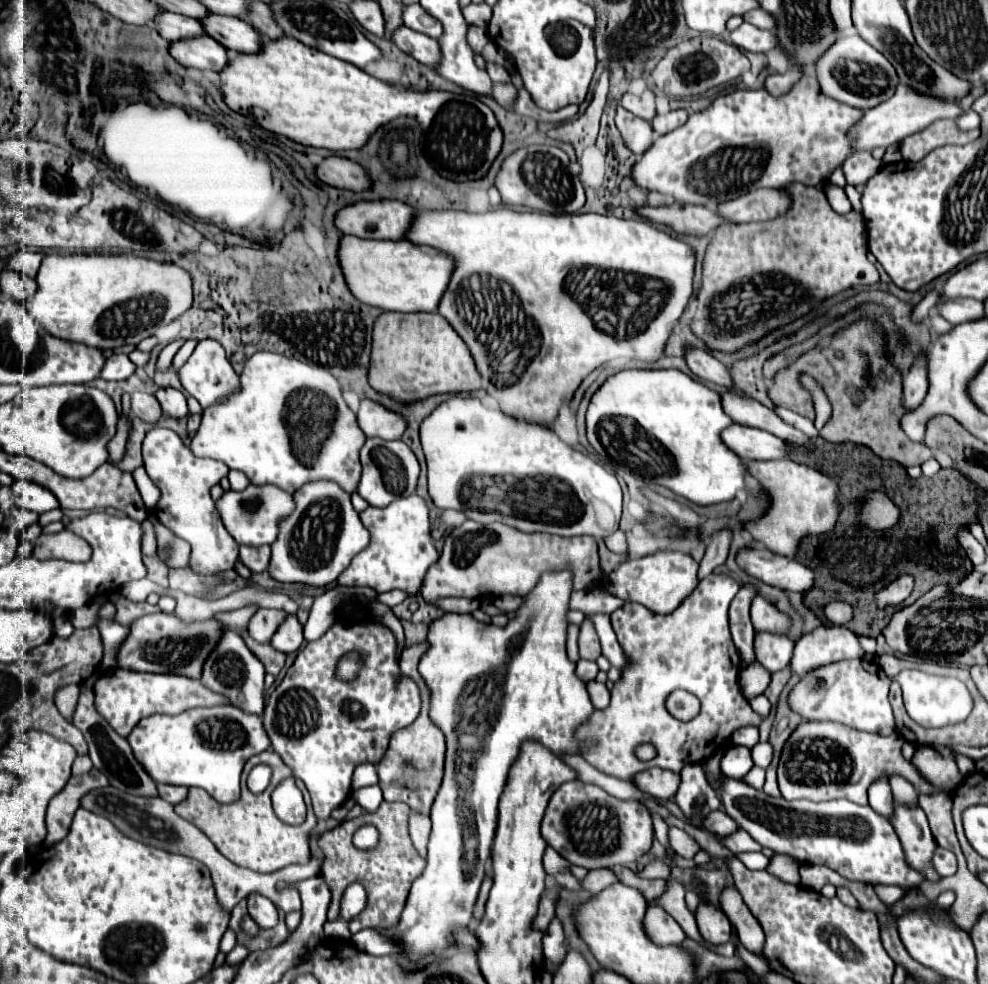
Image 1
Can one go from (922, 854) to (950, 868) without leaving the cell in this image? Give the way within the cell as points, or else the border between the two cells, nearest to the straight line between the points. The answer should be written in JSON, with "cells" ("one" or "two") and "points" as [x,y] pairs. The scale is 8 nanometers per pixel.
{"cells":"two","points":[[939,846],[934,852],[932,863],[937,873],[939,873],[939,875],[943,877]]}

